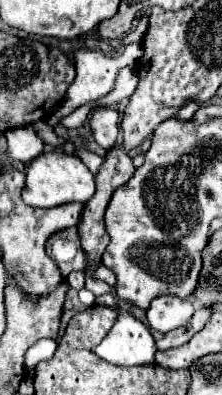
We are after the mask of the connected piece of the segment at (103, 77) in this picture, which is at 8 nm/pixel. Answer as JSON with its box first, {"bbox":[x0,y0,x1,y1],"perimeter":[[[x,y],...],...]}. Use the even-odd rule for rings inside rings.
{"bbox":[49,43,143,129],"perimeter":[[[132,43],[126,46],[125,51],[115,56],[108,56],[97,50],[81,50],[78,48],[75,51],[75,69],[77,69],[77,77],[75,81],[71,83],[71,87],[67,89],[65,93],[65,101],[59,105],[59,109],[55,109],[55,113],[51,115],[49,119],[49,125],[55,129],[59,125],[59,121],[73,113],[77,107],[81,105],[87,105],[87,103],[93,103],[93,101],[99,101],[101,97],[105,97],[107,93],[113,91],[113,85],[115,85],[115,79],[117,79],[117,73],[127,67],[127,65],[135,64],[135,61],[143,54],[141,43]]]}

